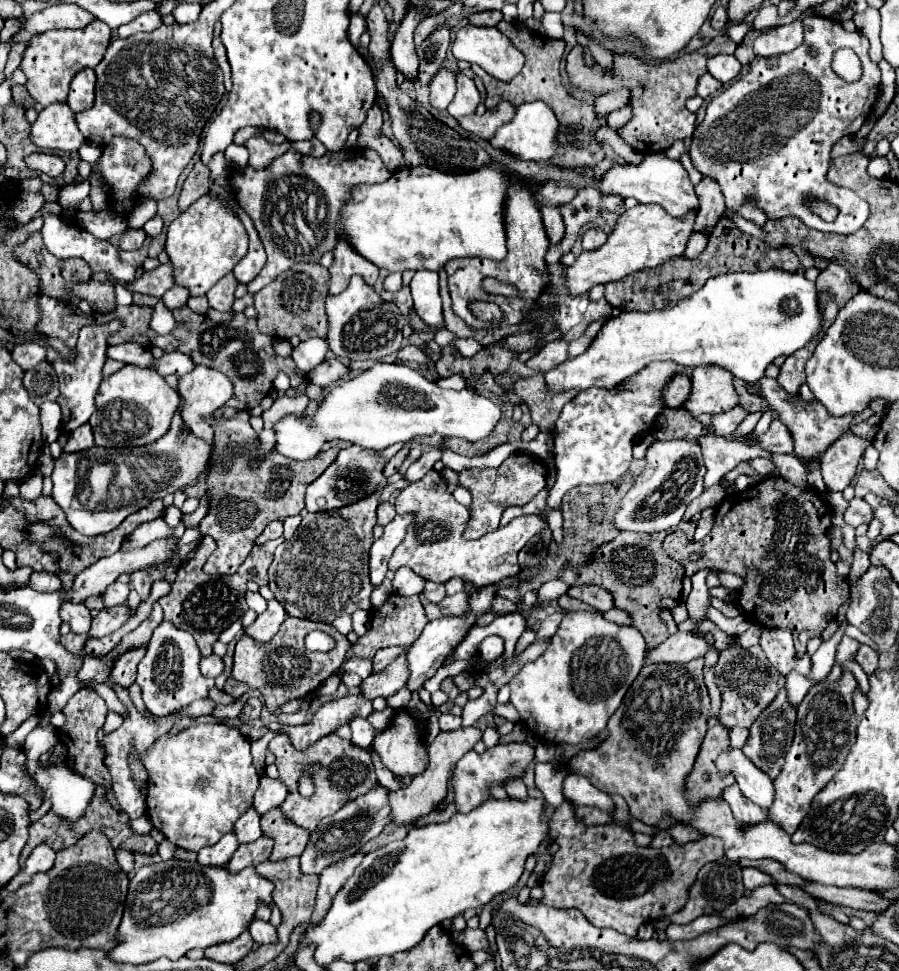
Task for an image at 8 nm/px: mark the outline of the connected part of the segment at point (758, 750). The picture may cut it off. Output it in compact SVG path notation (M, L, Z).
M782 688L776 696L776 700L772 700L772 704L768 704L768 708L752 722L750 726L750 736L746 740L746 744L742 746L744 754L760 768L764 770L768 776L776 778L782 770L784 764L784 754L788 752L792 738L794 738L794 724L796 724L796 706L790 704L786 688Z

